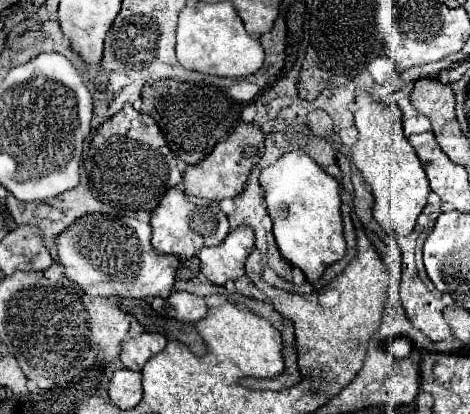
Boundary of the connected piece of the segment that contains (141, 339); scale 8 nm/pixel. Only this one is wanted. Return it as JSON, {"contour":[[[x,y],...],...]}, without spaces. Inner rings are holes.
{"contour":[[[144,332],[132,340],[126,340],[122,344],[122,364],[128,370],[134,372],[142,372],[144,364],[158,354],[164,346],[166,346],[166,338],[162,334],[154,334],[154,332]]]}

